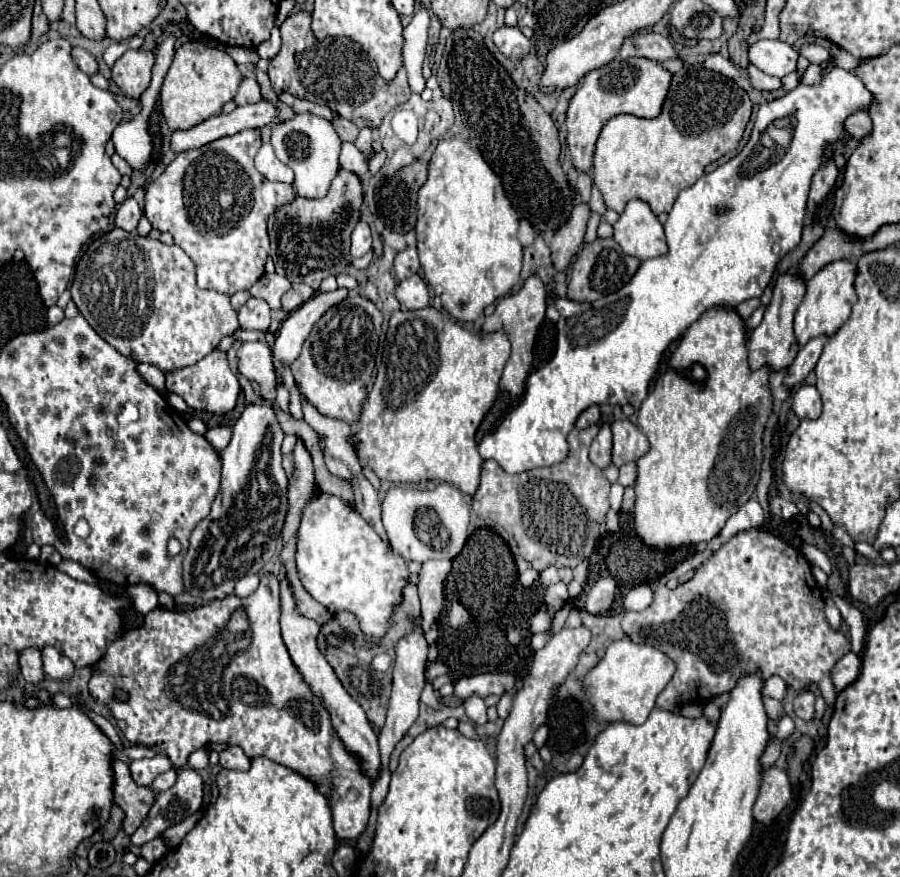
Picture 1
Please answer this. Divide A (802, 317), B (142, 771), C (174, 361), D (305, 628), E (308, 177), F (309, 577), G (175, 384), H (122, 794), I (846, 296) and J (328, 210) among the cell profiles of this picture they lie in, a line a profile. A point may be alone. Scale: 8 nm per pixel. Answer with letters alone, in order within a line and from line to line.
A I
B
C
D
E
F
G
H
J

